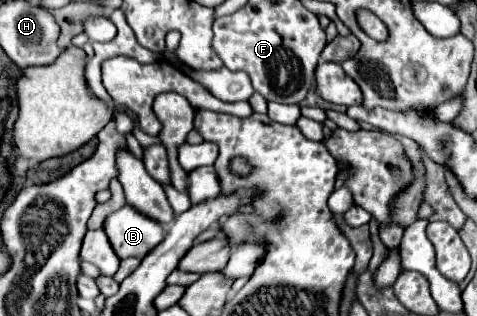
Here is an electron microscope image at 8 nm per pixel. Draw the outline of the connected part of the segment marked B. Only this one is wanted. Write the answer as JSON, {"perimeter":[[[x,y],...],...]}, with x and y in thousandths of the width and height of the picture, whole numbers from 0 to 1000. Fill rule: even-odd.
{"perimeter":[[[270,646],[224,684],[216,728],[224,734],[229,766],[254,823],[300,823],[342,759],[342,722]]]}

